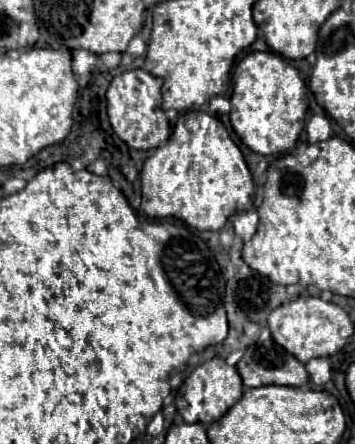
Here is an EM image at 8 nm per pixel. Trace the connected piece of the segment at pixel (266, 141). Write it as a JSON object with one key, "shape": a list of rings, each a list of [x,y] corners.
{"shape":[[[250,52],[234,68],[232,82],[234,90],[230,98],[230,124],[238,138],[250,150],[262,156],[292,150],[304,128],[304,116],[308,108],[308,88],[298,70],[276,52]]]}

